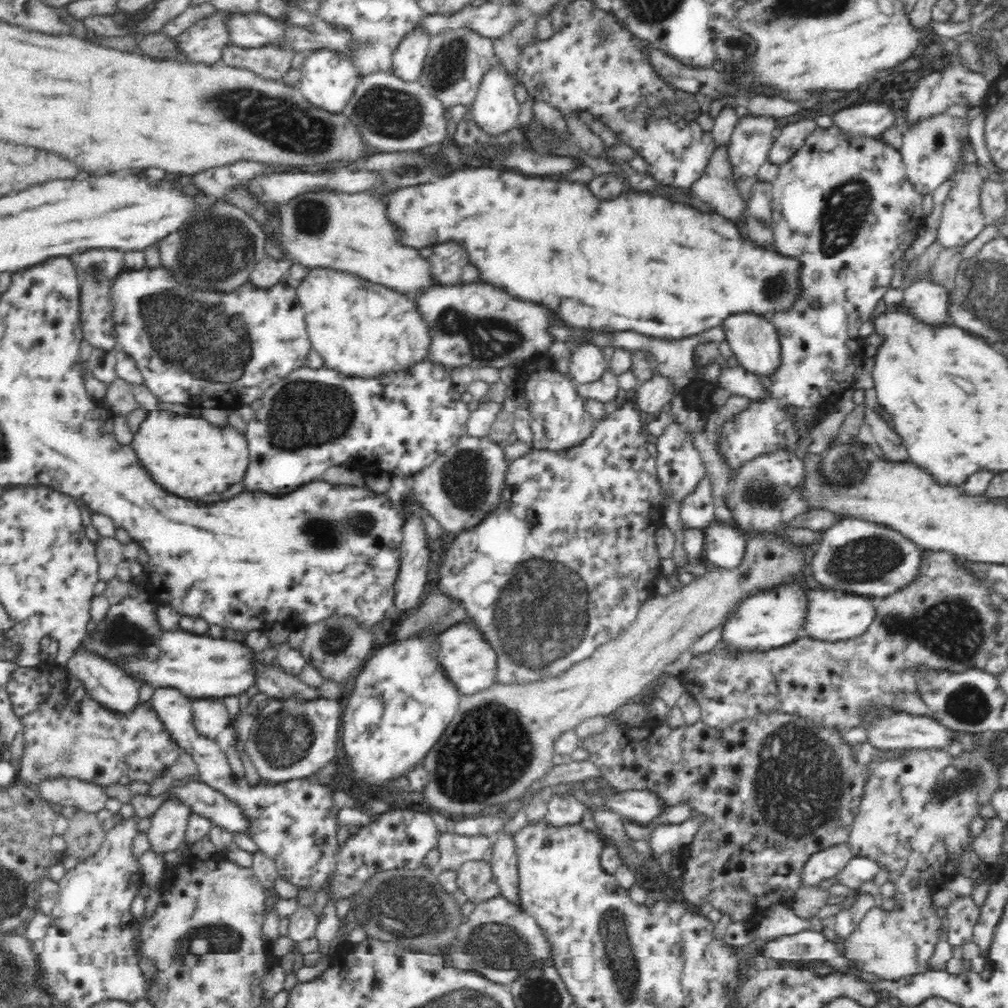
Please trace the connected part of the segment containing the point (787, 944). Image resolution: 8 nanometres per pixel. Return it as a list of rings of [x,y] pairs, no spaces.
[[[802,931],[768,941],[760,947],[758,955],[778,965],[786,963],[798,969],[811,969],[812,962],[822,962],[842,972],[849,964],[854,964],[838,953],[834,942],[827,941],[816,931]]]

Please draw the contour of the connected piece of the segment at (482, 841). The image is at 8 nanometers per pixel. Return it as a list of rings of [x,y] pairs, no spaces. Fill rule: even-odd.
[[[452,829],[439,836],[438,847],[441,852],[440,871],[458,871],[468,861],[479,861],[484,858],[486,850],[493,845],[493,836],[462,836]]]

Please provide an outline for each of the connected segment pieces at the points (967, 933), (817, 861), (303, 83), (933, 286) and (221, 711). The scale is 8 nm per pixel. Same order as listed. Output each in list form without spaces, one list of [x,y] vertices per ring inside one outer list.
[[[953,896],[950,906],[947,907],[949,928],[944,938],[952,946],[968,944],[973,940],[974,929],[981,921],[982,906],[977,906],[972,897]]]
[[[834,844],[830,848],[813,854],[806,862],[804,874],[802,874],[804,885],[818,885],[822,880],[837,877],[846,870],[850,860],[854,858],[849,844]]]
[[[328,49],[307,54],[299,73],[301,79],[296,87],[301,90],[310,105],[336,115],[341,115],[342,110],[348,105],[348,101],[354,95],[354,90],[361,79],[350,54]]]
[[[928,271],[928,274],[903,288],[903,304],[914,316],[935,322],[943,315],[947,294],[948,288],[944,284],[934,282]]]
[[[195,699],[192,705],[193,726],[200,736],[214,739],[232,724],[221,699]]]

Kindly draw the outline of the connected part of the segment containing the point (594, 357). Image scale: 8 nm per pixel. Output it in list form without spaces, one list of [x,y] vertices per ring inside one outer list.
[[[584,343],[571,354],[568,375],[576,383],[587,384],[599,380],[607,366],[603,349],[592,343]]]

